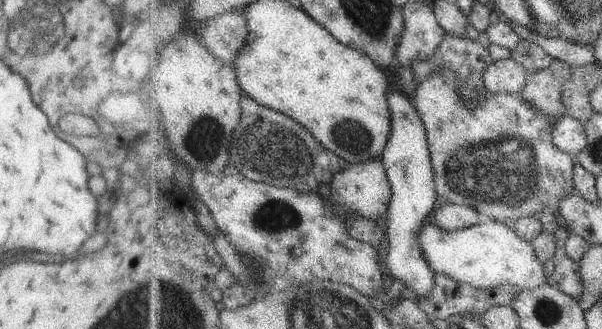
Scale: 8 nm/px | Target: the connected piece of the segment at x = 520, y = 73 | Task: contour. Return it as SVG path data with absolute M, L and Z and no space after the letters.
M513 58L495 62L488 67L485 77L488 89L493 95L521 94L529 84L526 65L522 65L520 61Z

